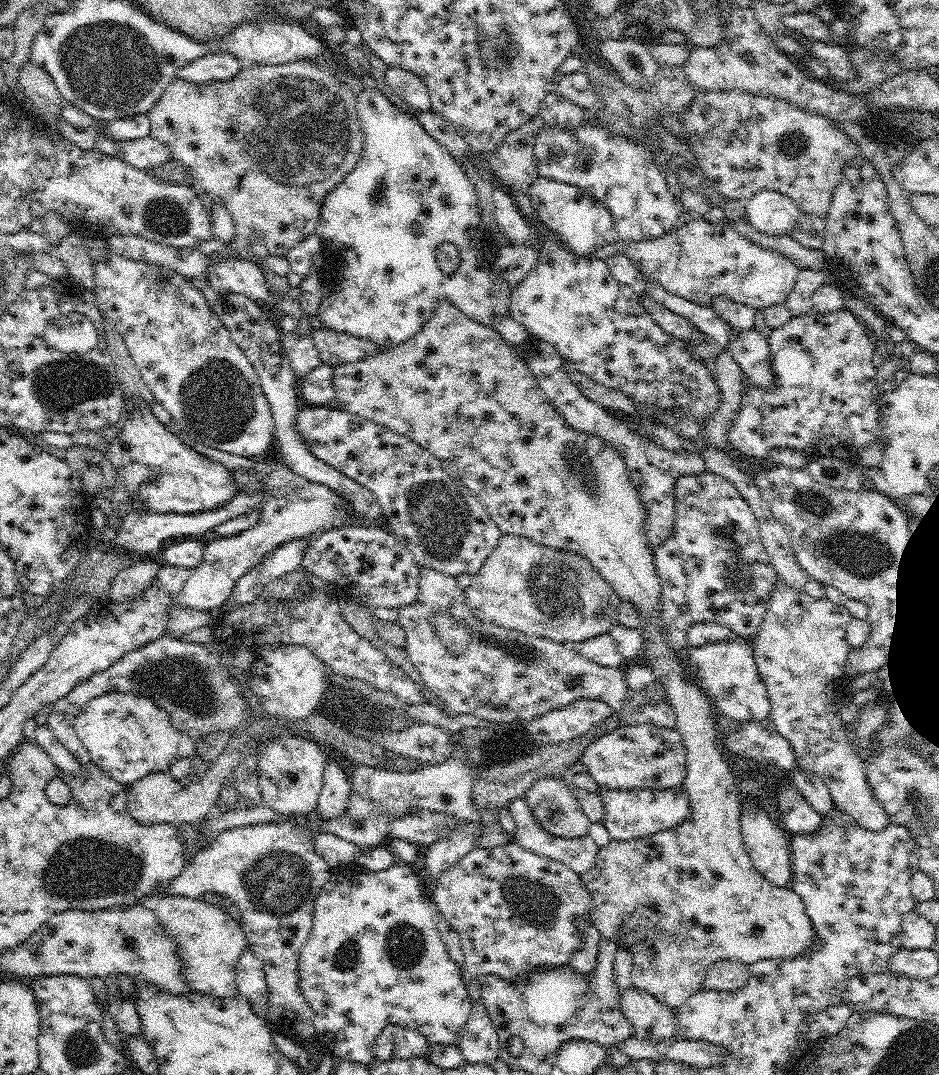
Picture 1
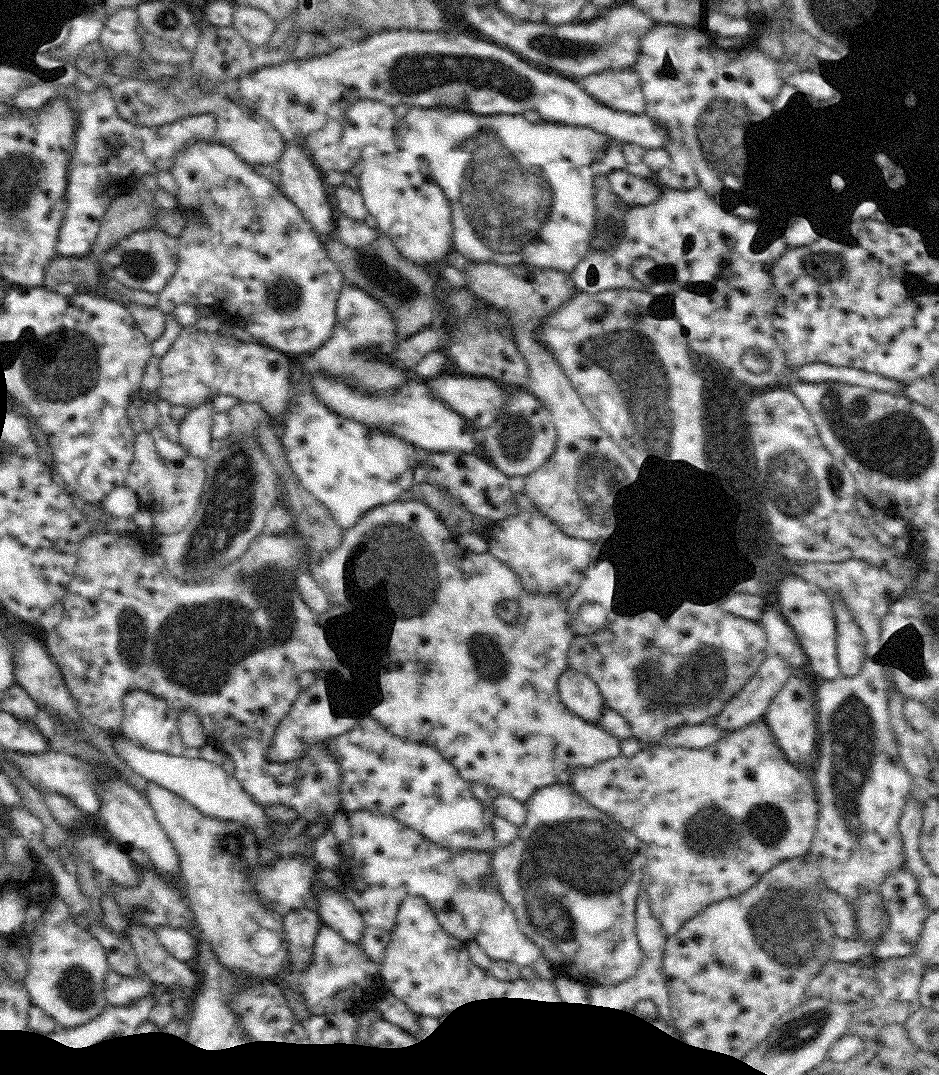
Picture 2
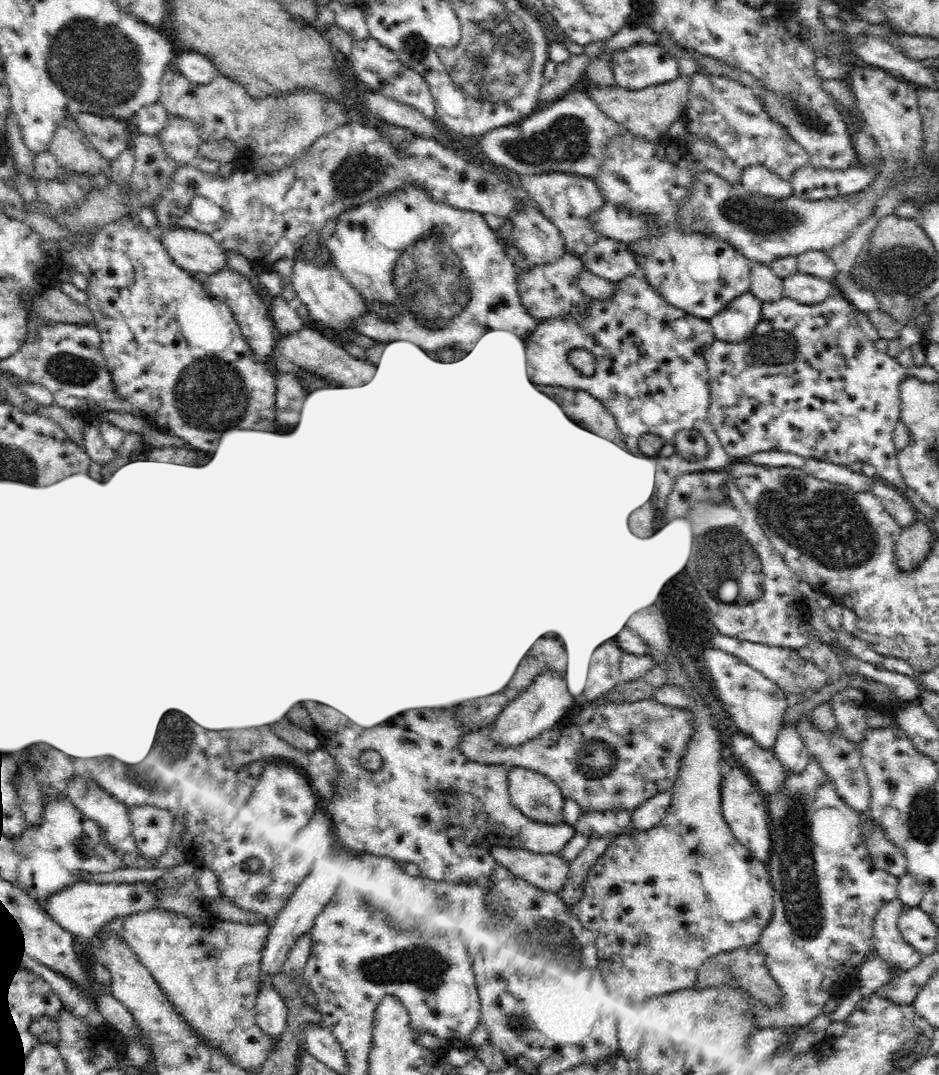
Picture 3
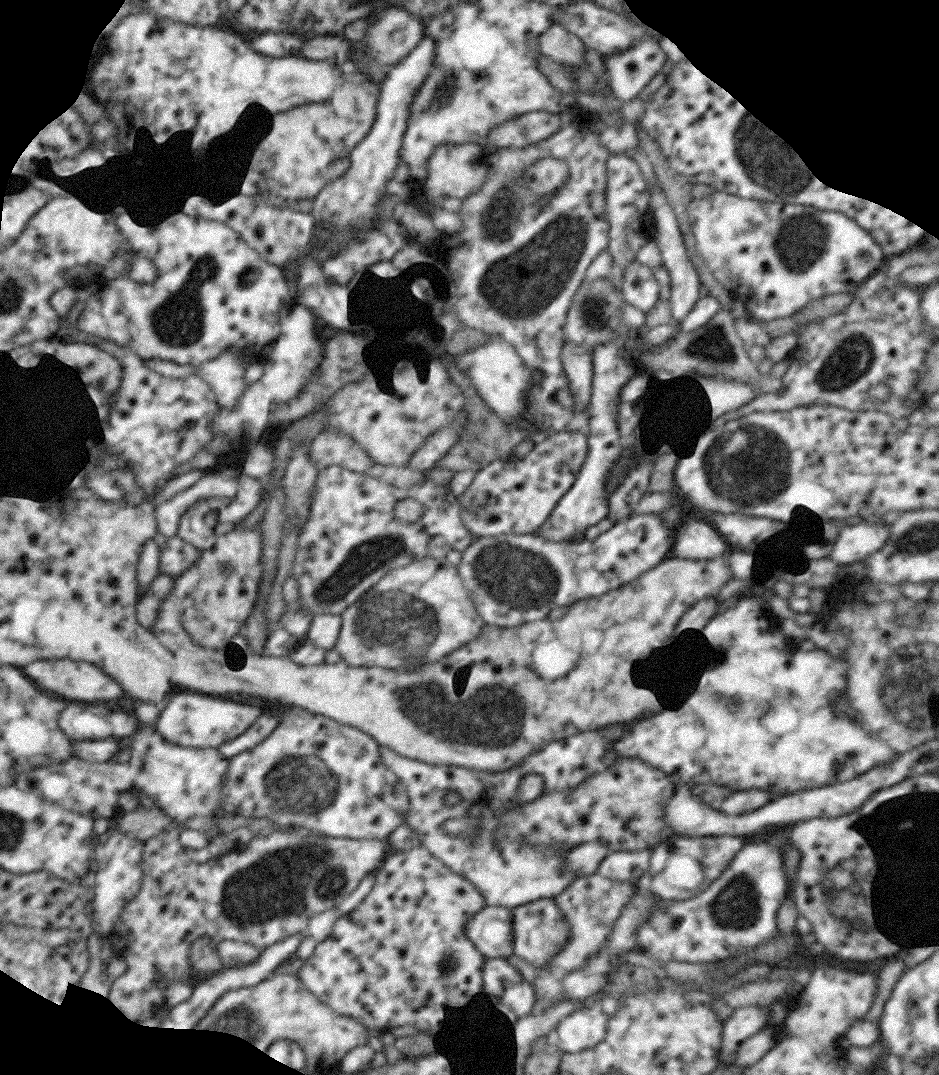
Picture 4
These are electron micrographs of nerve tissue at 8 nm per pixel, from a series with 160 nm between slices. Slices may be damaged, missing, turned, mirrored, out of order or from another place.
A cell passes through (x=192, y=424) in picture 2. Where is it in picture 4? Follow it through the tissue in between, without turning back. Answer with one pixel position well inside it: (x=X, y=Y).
(x=684, y=284)

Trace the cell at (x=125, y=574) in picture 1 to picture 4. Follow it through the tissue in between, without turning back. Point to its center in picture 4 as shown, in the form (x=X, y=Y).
(x=640, y=289)

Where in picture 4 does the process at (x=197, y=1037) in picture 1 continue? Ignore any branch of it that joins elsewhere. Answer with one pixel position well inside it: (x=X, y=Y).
(x=167, y=87)

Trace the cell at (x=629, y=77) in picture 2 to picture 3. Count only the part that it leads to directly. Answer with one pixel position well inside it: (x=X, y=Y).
(x=569, y=201)

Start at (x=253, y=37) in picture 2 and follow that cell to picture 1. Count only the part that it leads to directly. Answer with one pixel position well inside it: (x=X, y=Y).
(x=147, y=154)

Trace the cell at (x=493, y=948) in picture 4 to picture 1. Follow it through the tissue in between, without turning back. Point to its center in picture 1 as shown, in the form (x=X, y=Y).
(x=751, y=349)

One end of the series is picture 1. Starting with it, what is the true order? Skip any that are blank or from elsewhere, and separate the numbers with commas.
1, 4, 3, 2

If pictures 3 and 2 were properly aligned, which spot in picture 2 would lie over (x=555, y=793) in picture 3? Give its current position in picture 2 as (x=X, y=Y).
(x=610, y=702)

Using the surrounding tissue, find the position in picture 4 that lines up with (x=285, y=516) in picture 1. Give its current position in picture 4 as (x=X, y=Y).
(x=614, y=450)

